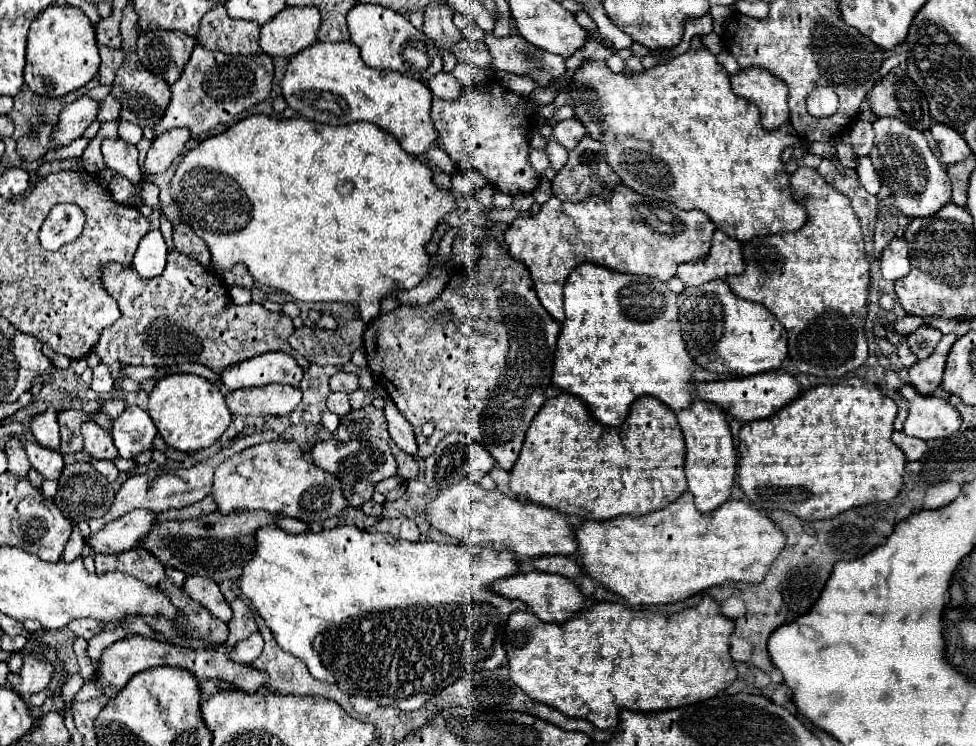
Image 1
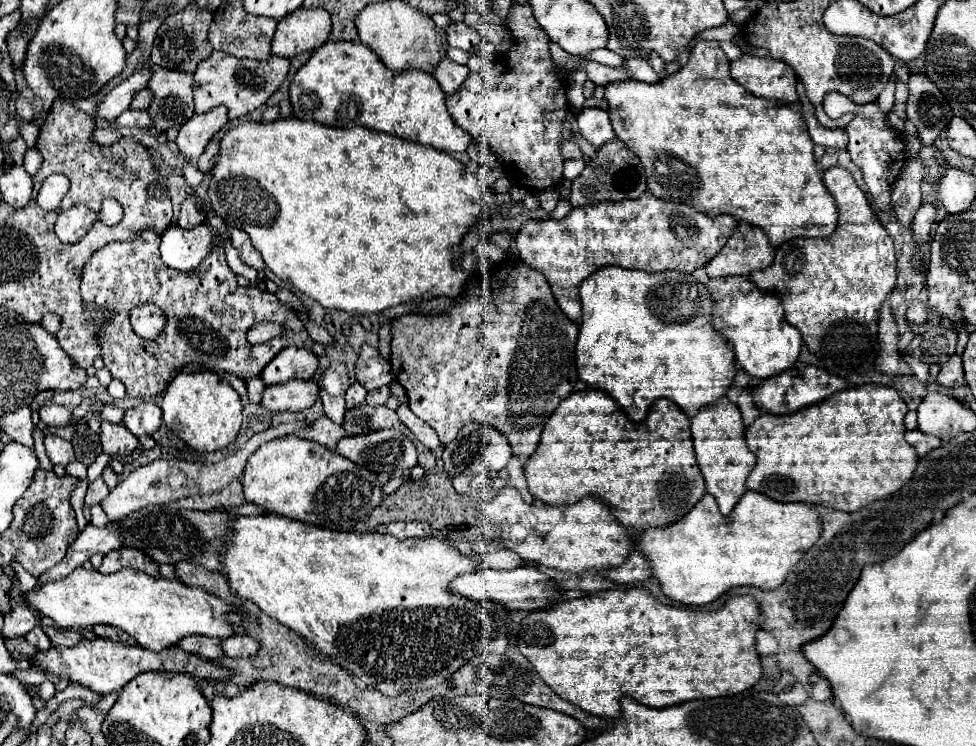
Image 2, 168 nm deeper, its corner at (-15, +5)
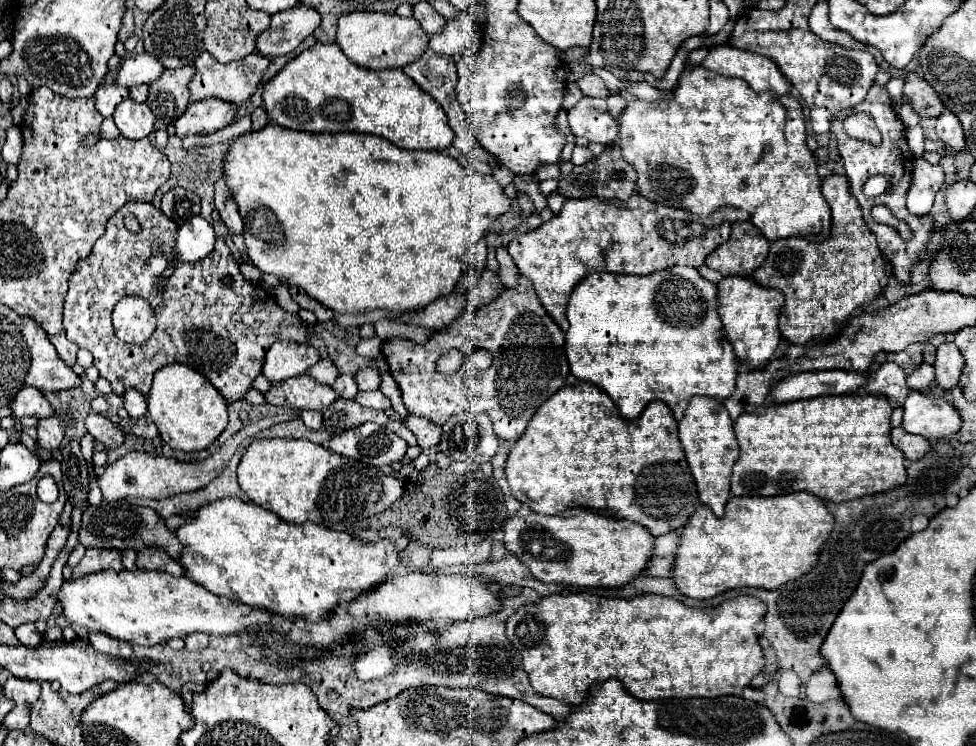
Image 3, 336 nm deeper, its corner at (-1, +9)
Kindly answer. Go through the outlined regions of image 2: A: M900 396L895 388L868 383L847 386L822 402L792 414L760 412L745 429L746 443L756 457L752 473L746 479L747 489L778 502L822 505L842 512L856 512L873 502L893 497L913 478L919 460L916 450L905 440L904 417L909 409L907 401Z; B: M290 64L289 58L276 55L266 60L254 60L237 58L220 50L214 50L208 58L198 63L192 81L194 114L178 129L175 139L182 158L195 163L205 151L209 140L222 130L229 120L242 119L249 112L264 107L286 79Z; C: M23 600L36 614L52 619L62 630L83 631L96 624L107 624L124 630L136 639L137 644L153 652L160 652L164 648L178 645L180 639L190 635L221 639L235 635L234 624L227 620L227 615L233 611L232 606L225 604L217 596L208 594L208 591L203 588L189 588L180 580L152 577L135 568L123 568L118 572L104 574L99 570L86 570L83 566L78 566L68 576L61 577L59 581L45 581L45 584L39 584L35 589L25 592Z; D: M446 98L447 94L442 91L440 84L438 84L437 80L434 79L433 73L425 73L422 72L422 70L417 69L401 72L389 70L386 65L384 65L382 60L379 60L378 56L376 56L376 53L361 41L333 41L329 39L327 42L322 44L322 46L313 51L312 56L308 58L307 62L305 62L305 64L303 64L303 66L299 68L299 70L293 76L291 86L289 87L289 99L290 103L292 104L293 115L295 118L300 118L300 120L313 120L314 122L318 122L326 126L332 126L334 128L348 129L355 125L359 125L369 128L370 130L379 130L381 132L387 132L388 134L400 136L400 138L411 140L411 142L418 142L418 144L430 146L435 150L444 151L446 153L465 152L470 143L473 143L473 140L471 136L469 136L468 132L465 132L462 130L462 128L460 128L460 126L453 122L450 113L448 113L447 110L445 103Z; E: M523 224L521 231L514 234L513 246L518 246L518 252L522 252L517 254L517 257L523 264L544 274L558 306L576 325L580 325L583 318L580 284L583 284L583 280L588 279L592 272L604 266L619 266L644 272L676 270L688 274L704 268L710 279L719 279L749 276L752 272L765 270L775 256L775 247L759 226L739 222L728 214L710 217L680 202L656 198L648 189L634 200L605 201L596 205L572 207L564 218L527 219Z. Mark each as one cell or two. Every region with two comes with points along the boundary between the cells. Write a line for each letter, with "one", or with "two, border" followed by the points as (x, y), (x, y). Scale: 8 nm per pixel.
A: one
B: two, border (194, 113), (208, 111), (222, 104), (227, 110), (226, 115), (229, 119)
C: one
D: one
E: two, border (739, 222), (727, 237), (725, 244), (702, 267)

